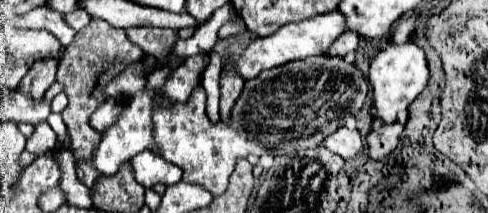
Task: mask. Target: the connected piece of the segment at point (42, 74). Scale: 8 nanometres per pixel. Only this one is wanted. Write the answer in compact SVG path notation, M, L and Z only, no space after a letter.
M39 60L33 70L29 70L29 74L21 80L19 84L19 92L25 94L25 96L31 96L33 100L41 100L45 90L55 82L55 72L57 68L53 70L51 64L45 64L45 62L55 62L57 66L57 60Z

